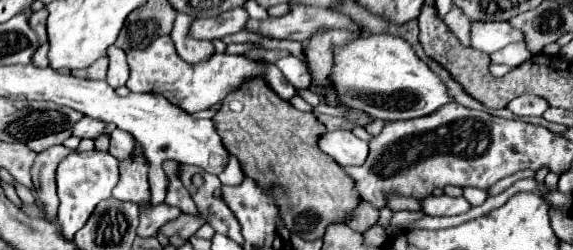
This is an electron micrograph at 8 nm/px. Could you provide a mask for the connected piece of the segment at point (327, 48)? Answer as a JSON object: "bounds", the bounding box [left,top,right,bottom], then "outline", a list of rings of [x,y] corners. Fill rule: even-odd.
{"bounds":[305,31,355,105],"outline":[[[329,31],[329,33],[317,33],[309,39],[309,45],[305,47],[305,55],[307,55],[307,65],[311,69],[313,79],[323,85],[323,93],[327,97],[329,103],[337,105],[335,93],[331,91],[331,87],[327,85],[331,67],[333,67],[333,45],[343,45],[347,41],[355,39],[351,33],[347,31]]]}

